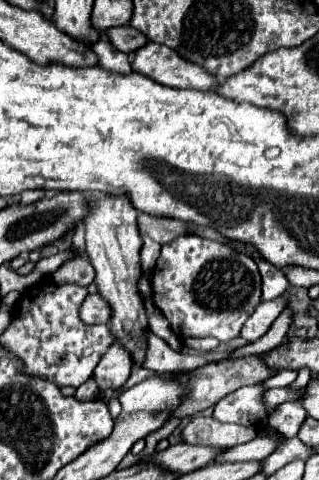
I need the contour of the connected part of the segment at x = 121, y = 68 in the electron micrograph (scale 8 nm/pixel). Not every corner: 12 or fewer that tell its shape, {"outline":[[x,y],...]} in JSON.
{"outline":[[106,37],[92,49],[98,67],[110,73],[132,71],[128,53],[118,51]]}

